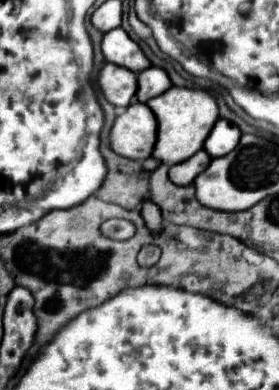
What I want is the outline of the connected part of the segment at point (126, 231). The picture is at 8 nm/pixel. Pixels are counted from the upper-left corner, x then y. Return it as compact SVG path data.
M120 218L106 220L100 230L108 238L116 238L116 240L126 240L126 238L132 238L136 234L136 226L130 220L120 220Z

